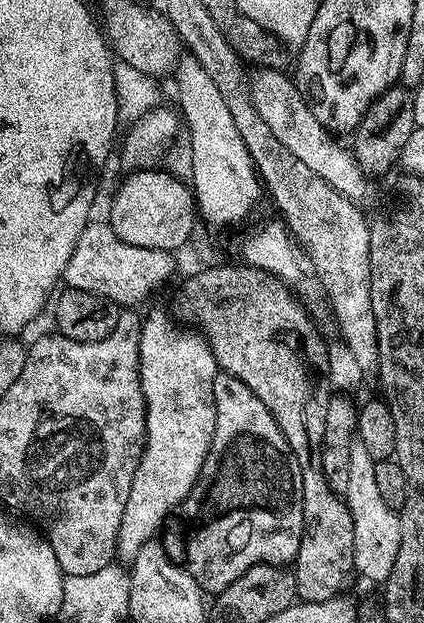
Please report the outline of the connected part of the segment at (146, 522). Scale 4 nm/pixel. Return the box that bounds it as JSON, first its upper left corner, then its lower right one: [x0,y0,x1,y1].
[115,309,221,563]

